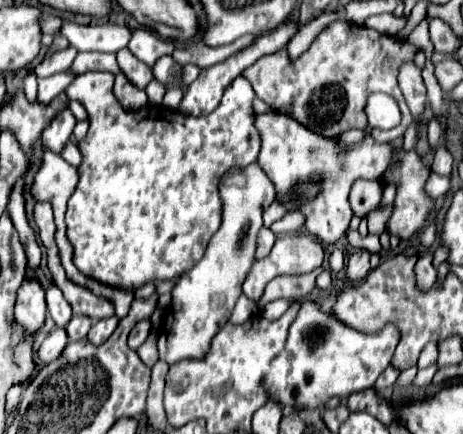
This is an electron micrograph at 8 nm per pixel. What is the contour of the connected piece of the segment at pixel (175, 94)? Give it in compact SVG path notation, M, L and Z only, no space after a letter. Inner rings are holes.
M168 88L164 98L162 98L162 106L168 110L176 110L180 100L182 100L182 90L180 88Z

